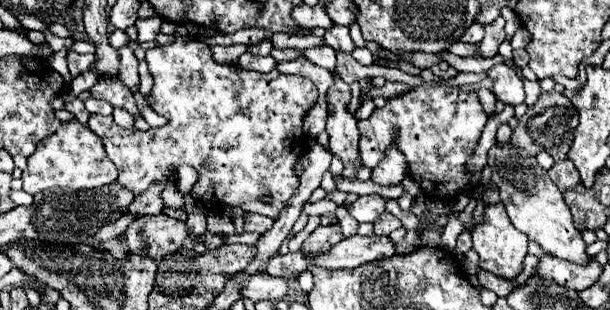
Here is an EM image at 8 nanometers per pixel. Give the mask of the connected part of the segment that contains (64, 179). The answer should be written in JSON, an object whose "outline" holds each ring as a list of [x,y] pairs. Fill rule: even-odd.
{"outline":[[[69,121],[59,127],[49,139],[43,139],[35,153],[27,159],[27,169],[23,171],[23,189],[37,195],[49,187],[69,187],[69,189],[95,189],[117,179],[117,167],[107,159],[101,139],[79,121]]]}

